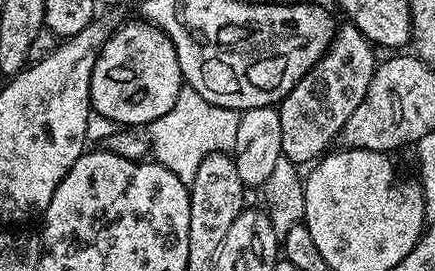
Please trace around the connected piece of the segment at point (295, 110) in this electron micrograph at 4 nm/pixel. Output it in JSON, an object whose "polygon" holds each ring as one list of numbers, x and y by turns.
{"polygon":[[348,21,342,22,333,32,333,40,329,42,329,47,325,50,325,55,314,67,287,93,285,99,279,103,279,125,283,128,283,145,281,146,282,156,293,163,312,164,322,158,330,150,329,142,336,140,340,136,343,125,347,125,347,117,355,113,359,101,367,93,367,85,371,85,371,77,375,73,379,59,373,56,375,52,374,44,369,42,357,28,356,25]]}

